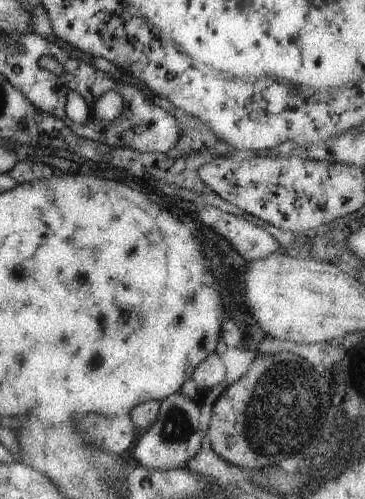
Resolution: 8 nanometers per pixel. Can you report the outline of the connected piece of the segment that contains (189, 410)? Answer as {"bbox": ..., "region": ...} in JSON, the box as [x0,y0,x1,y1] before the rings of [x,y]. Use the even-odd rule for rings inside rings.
{"bbox":[131,391,210,470],"region":[[[180,391],[169,394],[160,401],[155,421],[147,430],[138,432],[133,442],[131,454],[135,463],[151,470],[170,470],[182,468],[187,460],[199,450],[208,429],[210,411],[200,409],[181,394]]]}

